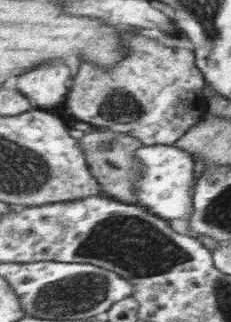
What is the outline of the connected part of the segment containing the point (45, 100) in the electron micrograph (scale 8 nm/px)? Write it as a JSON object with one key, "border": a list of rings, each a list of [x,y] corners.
{"border":[[[55,61],[55,65],[39,65],[39,69],[19,77],[17,87],[31,97],[33,109],[55,109],[66,101],[69,77],[71,69],[63,61]]]}

